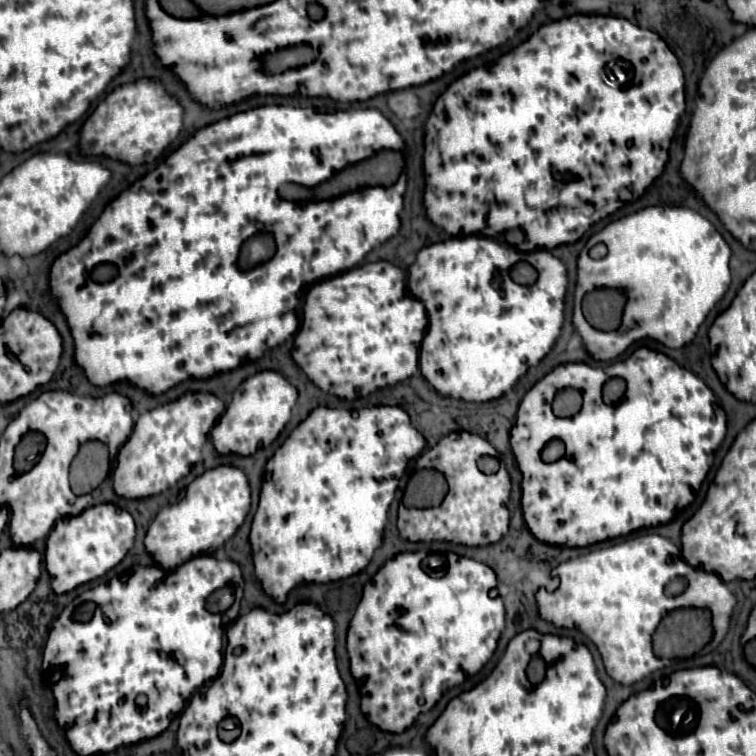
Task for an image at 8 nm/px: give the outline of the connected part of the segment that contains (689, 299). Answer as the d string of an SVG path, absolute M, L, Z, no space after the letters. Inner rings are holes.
M647 207L633 215L627 215L623 219L617 219L609 223L605 229L601 229L597 235L593 235L585 249L579 255L577 263L577 287L575 287L575 315L573 323L583 337L589 353L595 359L609 361L625 353L635 341L641 339L655 339L667 347L683 347L689 343L695 335L699 325L707 319L709 311L723 299L731 285L731 269L729 269L729 257L731 249L727 241L721 237L721 233L711 225L709 219L705 219L701 213L687 209L687 207ZM597 243L607 245L607 255L601 259L591 259L589 249ZM597 287L615 287L625 291L627 305L623 313L623 323L617 331L597 331L593 329L585 317L581 315L581 299L587 291L593 291Z

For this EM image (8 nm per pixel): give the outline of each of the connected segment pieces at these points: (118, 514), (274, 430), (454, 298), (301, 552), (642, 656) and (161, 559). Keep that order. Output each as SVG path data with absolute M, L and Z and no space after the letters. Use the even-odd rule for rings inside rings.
M101 503L85 509L77 517L63 517L49 533L45 547L45 567L51 575L55 593L67 593L91 579L105 575L113 569L133 547L135 519L129 511L119 509L113 503Z
M261 371L249 379L245 379L237 391L233 393L233 399L231 403L227 405L225 413L219 417L217 425L213 427L211 431L211 437L213 437L213 443L215 443L215 449L217 453L237 453L237 455L253 455L259 447L269 447L277 437L279 433L285 429L285 425L289 423L291 419L291 409L297 401L297 389L285 379L281 377L277 371Z
M479 235L447 239L417 253L417 261L409 267L407 285L413 297L423 299L429 313L429 327L419 355L421 373L439 393L463 401L481 403L505 395L521 375L551 351L565 319L567 269L561 259L551 255L547 249L521 253L509 245ZM519 261L527 261L539 271L535 285L525 287L513 283L509 271Z
M397 405L363 407L357 411L317 407L297 425L267 463L259 509L251 525L251 551L255 573L265 593L283 603L297 583L329 583L363 571L375 549L381 547L387 511L411 459L427 445L421 431L411 425L405 409Z
M641 535L633 539L625 539L621 543L601 547L597 551L591 551L587 555L581 555L577 559L569 559L561 563L555 573L559 577L559 587L553 593L547 593L545 589L537 591L537 607L543 619L555 623L557 627L575 623L599 649L605 669L611 679L615 679L621 685L633 685L653 671L661 669L661 659L655 657L651 637L657 629L661 617L679 607L707 607L713 613L713 641L711 647L717 647L723 637L729 631L729 621L733 615L733 609L737 605L735 593L727 587L727 583L721 581L715 573L705 573L701 569L691 567L683 557L681 549L667 537L661 535Z
M221 465L205 471L189 483L183 497L163 507L145 537L145 549L163 569L175 569L189 557L211 553L221 547L245 521L251 507L251 489L247 475L239 467Z

